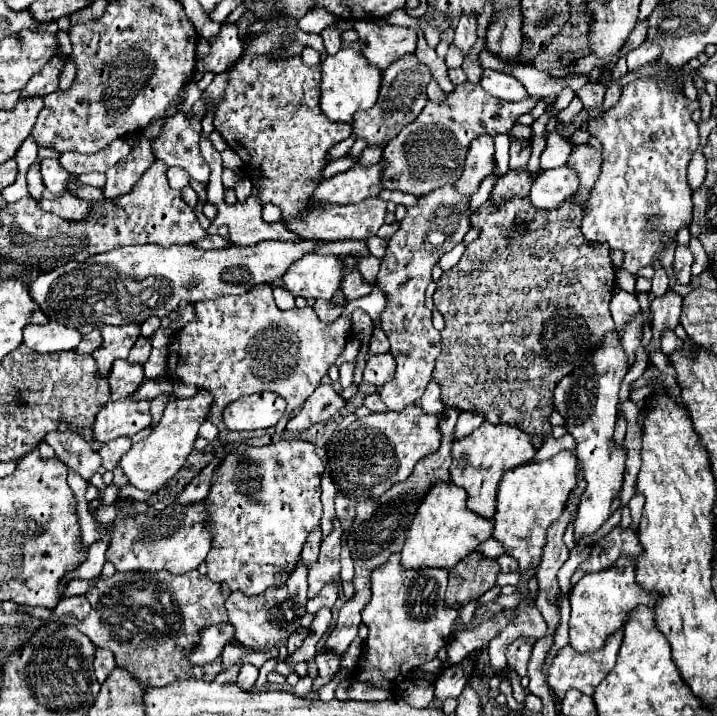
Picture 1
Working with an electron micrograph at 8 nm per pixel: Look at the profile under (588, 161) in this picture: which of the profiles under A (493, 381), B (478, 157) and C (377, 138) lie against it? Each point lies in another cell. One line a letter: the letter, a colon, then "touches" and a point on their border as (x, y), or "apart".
A: touches (575, 202)
B: apart
C: apart

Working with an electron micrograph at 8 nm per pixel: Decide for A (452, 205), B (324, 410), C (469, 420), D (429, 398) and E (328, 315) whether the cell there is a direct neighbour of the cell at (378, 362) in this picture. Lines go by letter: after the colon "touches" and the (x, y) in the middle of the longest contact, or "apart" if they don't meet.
A: touches (394, 371)
B: apart
C: apart
D: apart
E: apart

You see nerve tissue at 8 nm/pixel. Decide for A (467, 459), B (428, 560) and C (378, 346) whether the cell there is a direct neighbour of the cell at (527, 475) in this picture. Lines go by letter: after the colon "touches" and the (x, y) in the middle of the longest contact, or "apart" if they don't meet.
A: touches (499, 482)
B: touches (493, 528)
C: apart

